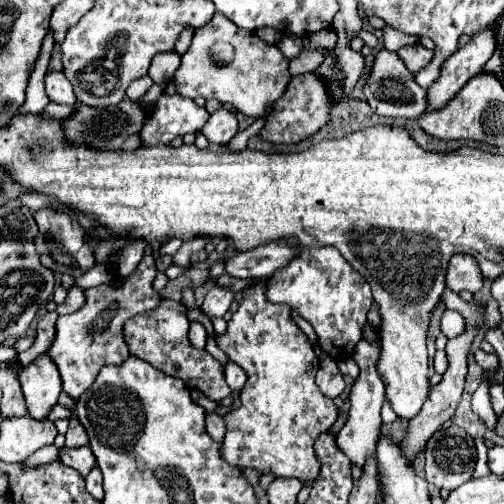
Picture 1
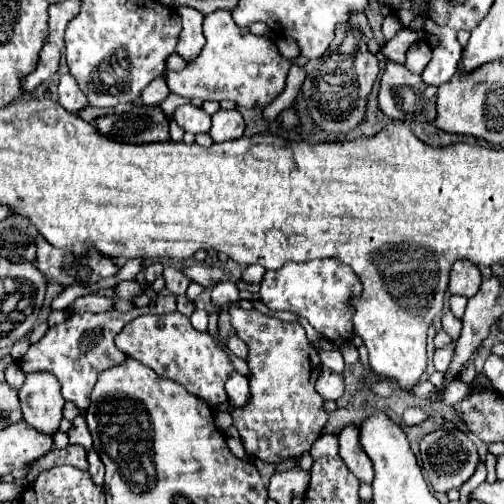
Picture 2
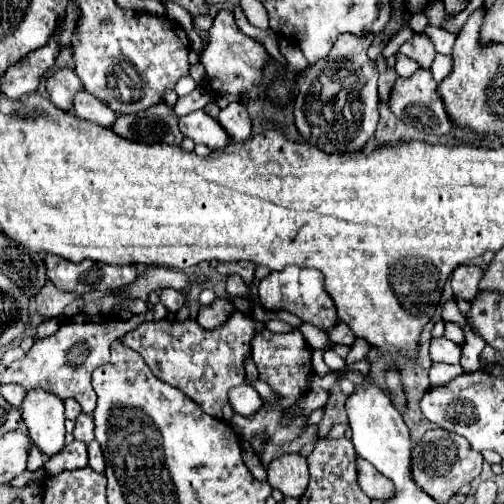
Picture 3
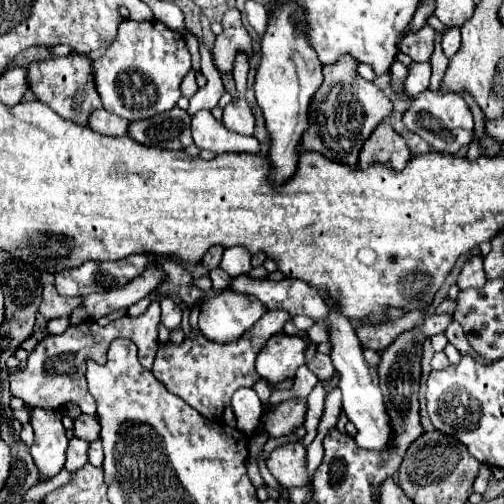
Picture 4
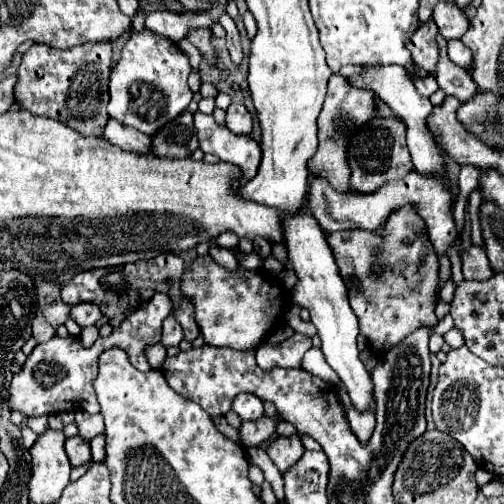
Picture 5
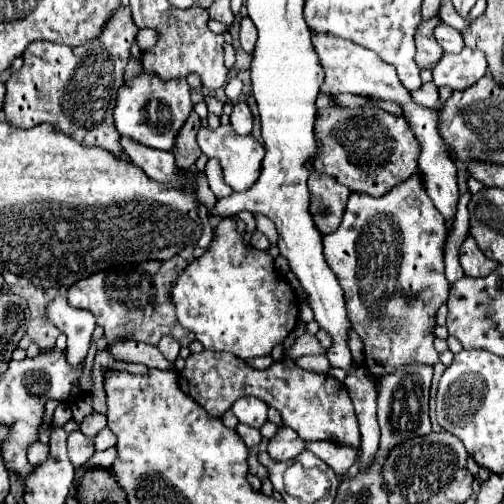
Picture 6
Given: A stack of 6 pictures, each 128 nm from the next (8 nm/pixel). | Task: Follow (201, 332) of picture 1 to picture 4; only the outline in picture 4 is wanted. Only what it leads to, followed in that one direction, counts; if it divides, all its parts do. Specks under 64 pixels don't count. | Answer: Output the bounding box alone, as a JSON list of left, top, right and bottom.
[198,288,266,342]

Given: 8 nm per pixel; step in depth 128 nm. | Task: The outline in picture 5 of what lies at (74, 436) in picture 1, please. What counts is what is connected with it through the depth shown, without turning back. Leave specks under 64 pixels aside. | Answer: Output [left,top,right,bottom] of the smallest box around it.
[75,410,104,440]

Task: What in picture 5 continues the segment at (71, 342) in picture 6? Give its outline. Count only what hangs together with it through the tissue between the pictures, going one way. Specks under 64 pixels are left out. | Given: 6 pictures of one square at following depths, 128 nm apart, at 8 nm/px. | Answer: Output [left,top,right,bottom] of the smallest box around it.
[70,304,104,328]

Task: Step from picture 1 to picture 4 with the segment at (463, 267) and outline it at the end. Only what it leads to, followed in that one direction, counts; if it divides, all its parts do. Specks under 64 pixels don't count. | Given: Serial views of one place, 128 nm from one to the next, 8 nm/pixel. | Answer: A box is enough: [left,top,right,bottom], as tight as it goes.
[456,256,486,290]

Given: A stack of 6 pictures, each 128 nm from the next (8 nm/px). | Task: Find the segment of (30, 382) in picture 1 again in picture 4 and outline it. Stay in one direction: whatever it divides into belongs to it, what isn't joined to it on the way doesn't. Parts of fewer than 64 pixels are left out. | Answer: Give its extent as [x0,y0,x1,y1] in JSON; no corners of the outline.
[30,408,68,480]

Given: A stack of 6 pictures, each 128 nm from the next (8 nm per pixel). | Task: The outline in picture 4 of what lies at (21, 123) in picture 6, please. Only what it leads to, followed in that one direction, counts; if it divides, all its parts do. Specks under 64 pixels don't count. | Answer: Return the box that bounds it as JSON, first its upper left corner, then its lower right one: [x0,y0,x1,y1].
[28,52,102,124]

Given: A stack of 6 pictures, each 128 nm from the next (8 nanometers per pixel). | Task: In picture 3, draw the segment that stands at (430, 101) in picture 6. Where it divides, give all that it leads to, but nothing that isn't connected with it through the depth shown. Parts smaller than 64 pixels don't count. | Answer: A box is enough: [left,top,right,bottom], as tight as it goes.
[396,52,418,78]

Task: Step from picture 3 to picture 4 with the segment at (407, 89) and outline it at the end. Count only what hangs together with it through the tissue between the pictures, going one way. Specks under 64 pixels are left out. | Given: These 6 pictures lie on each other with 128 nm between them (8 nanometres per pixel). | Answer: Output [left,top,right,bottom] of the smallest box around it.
[402,88,474,154]

